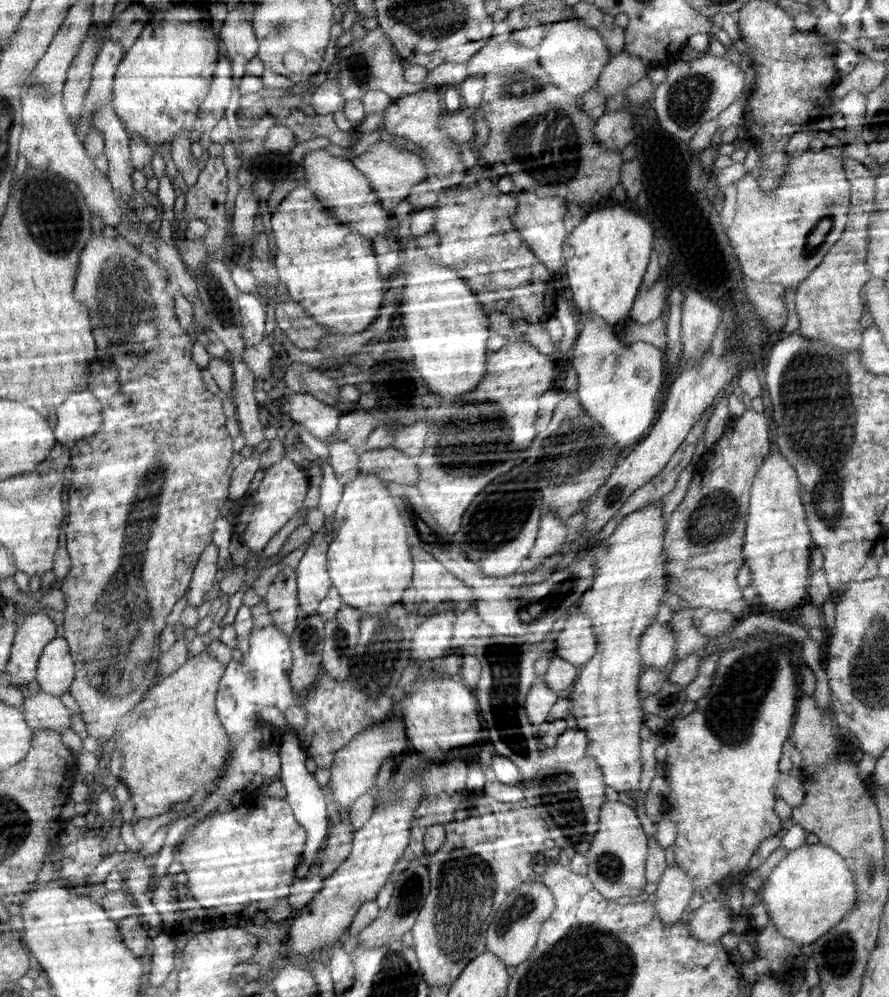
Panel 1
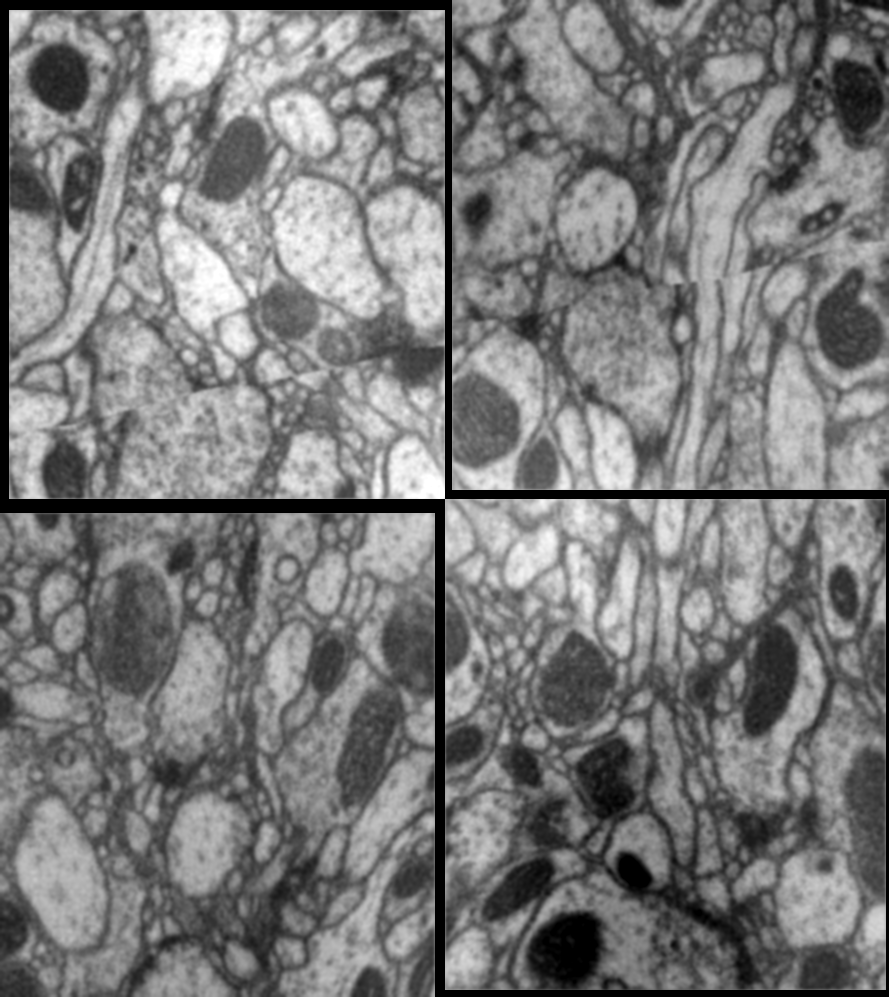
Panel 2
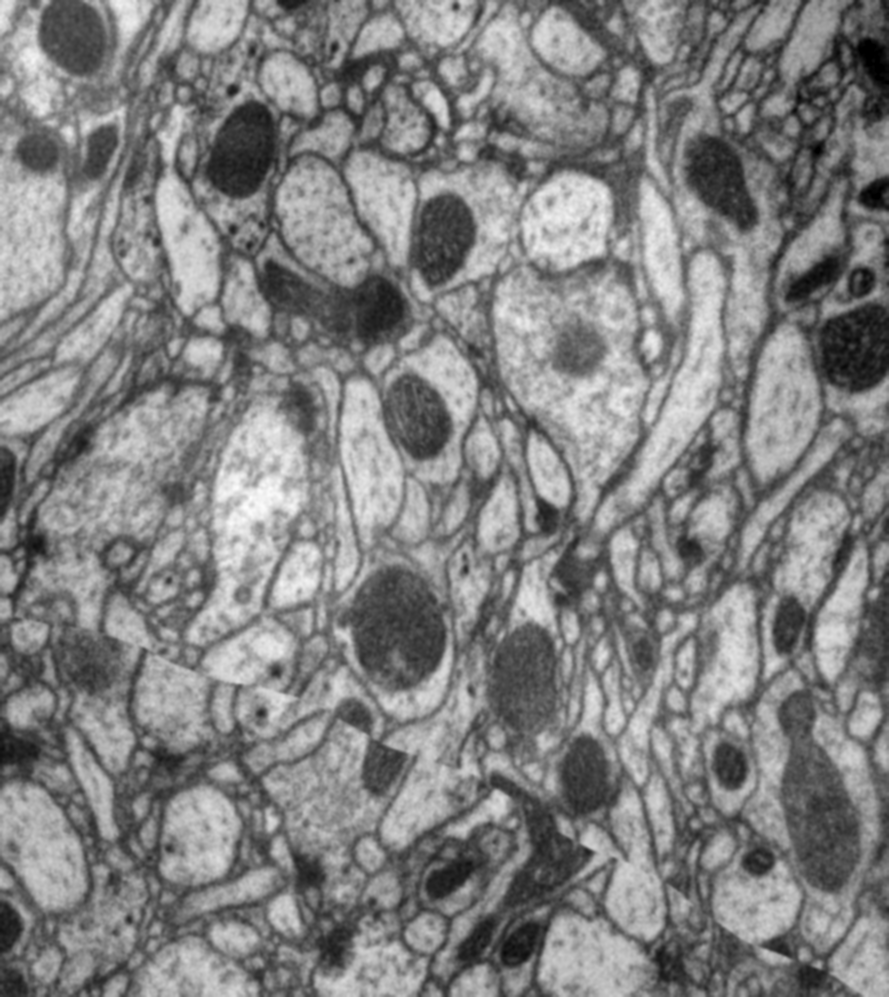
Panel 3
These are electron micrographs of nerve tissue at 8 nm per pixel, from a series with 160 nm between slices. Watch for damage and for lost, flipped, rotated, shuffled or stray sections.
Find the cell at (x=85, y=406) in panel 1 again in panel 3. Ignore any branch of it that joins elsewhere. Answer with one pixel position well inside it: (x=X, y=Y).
(x=25, y=373)

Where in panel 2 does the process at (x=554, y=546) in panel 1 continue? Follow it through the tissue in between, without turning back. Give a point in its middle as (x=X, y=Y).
(x=572, y=692)

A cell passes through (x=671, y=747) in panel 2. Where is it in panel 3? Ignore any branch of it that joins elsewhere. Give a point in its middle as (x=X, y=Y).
(x=690, y=915)

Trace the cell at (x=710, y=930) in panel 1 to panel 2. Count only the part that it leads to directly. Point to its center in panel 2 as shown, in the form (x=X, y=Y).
(x=759, y=876)

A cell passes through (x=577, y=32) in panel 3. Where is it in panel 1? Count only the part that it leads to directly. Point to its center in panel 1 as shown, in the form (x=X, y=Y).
(x=576, y=54)

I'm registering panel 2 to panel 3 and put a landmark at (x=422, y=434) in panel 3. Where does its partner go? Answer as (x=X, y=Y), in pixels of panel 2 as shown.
(x=473, y=443)

